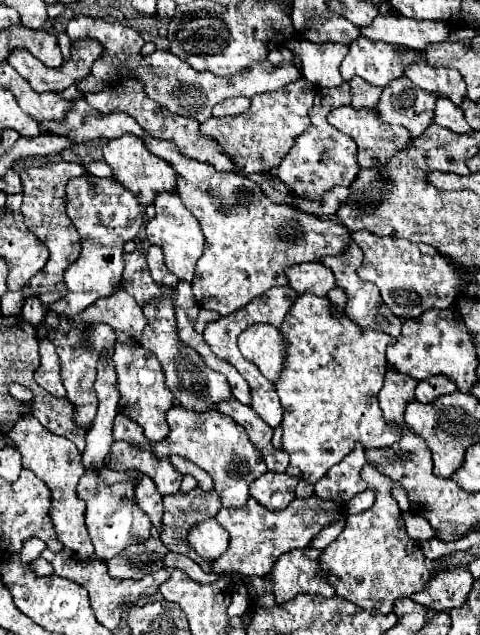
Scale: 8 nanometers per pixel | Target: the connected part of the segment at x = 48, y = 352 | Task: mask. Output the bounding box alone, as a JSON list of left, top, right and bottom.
[35,339,67,397]

